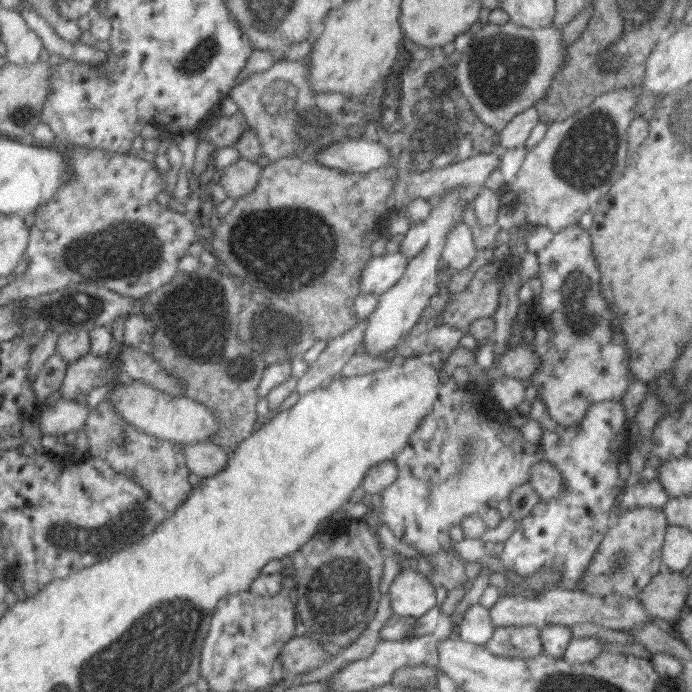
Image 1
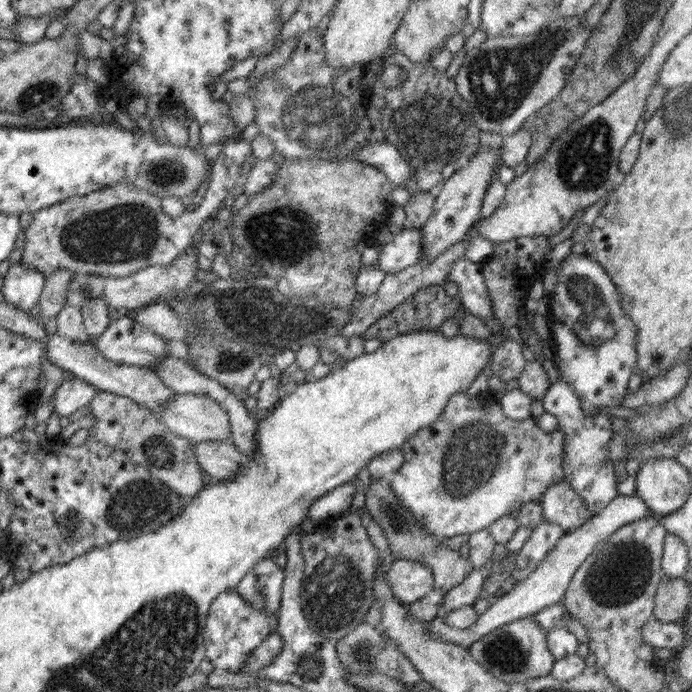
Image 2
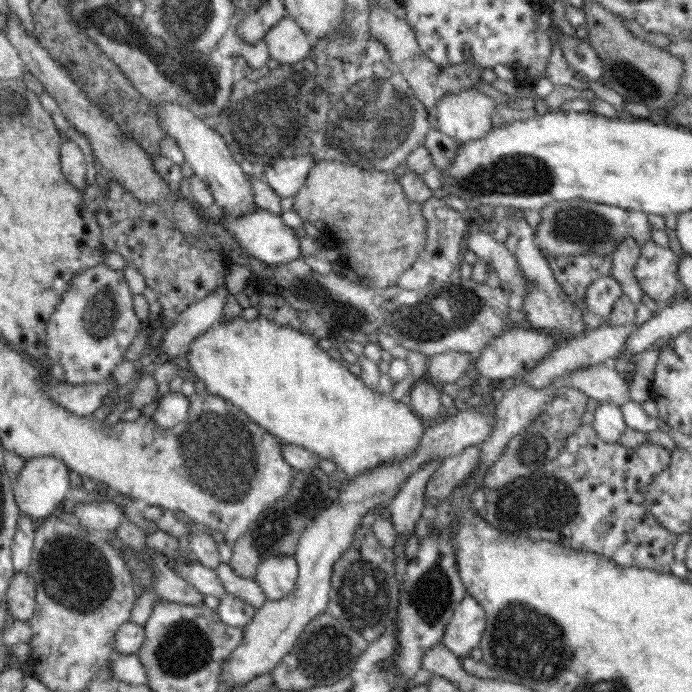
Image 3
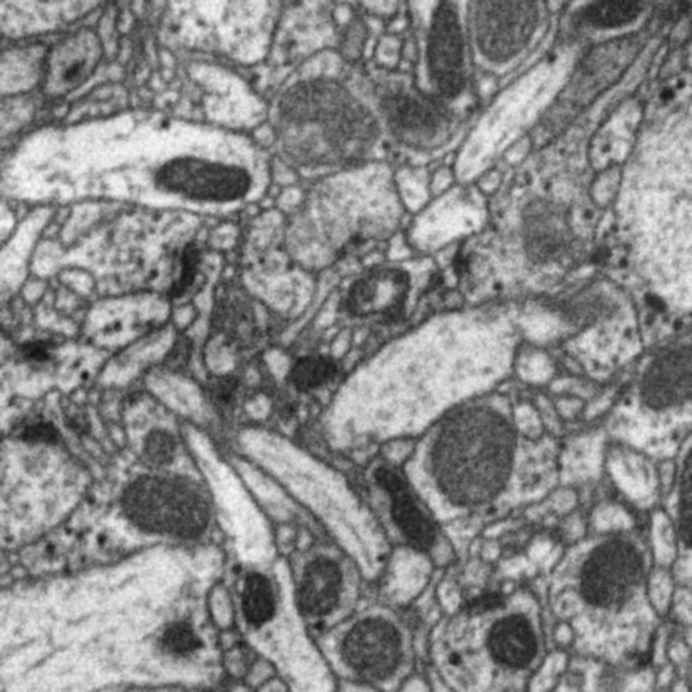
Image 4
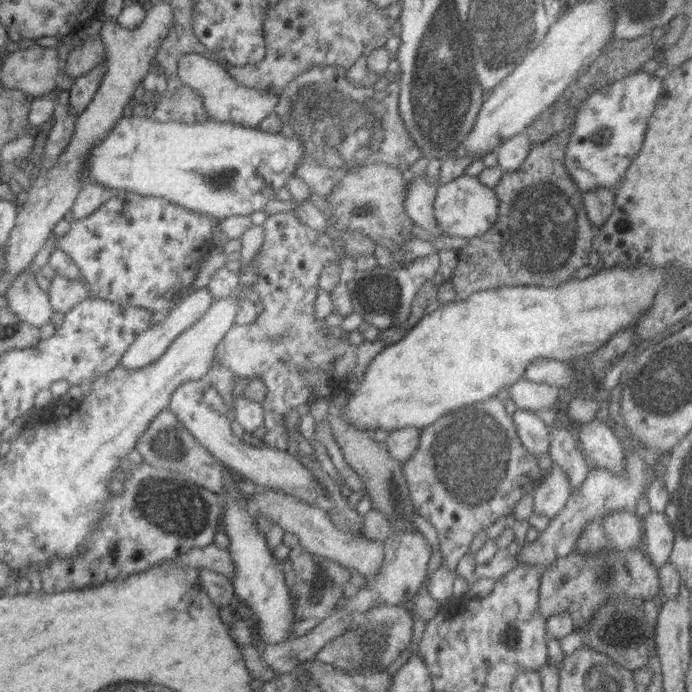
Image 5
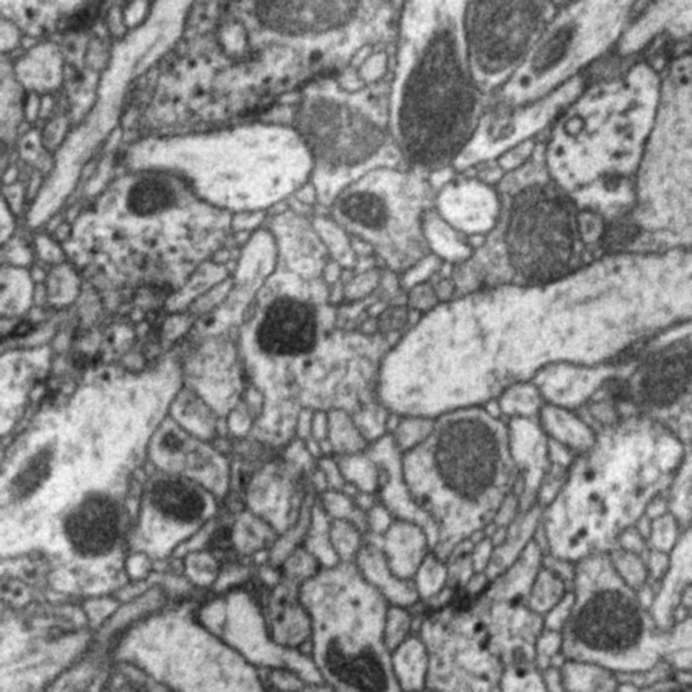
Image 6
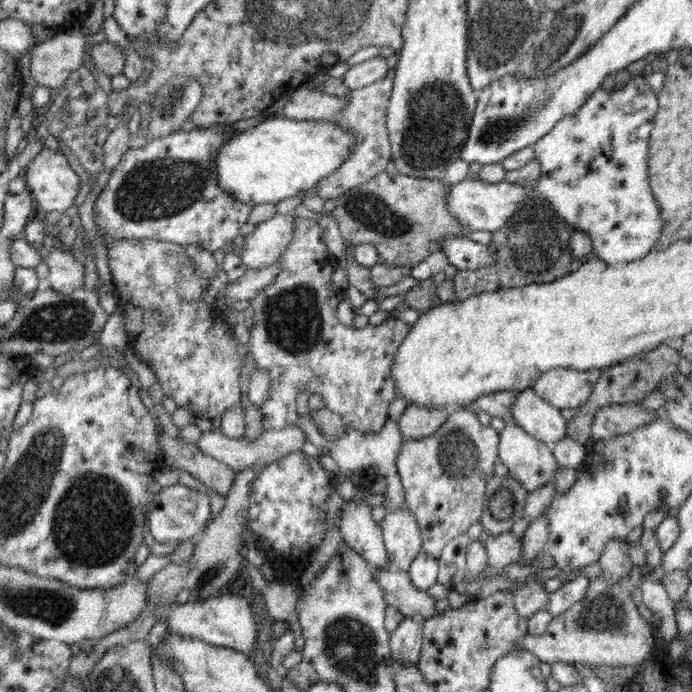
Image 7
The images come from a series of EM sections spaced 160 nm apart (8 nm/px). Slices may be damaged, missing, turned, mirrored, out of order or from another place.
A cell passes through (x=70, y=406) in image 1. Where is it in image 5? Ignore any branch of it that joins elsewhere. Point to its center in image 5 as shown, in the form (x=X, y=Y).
(x=152, y=344)

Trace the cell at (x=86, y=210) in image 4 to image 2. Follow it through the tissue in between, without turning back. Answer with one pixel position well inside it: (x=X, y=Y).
(x=54, y=296)

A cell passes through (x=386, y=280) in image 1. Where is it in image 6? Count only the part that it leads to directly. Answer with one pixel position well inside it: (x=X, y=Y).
(x=467, y=205)

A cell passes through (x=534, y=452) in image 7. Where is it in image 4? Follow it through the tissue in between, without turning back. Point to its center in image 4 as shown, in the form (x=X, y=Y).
(x=527, y=420)

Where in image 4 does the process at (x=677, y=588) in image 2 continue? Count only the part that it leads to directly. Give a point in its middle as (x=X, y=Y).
(x=661, y=584)

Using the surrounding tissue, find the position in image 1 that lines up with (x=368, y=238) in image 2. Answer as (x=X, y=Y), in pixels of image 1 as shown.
(x=369, y=249)

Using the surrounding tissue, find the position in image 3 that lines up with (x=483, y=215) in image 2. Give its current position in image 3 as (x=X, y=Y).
(x=208, y=215)

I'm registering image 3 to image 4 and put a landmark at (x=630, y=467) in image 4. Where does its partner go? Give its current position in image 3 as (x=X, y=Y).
(x=61, y=467)

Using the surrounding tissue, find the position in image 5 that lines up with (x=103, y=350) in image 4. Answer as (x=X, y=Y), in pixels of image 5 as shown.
(x=103, y=350)

